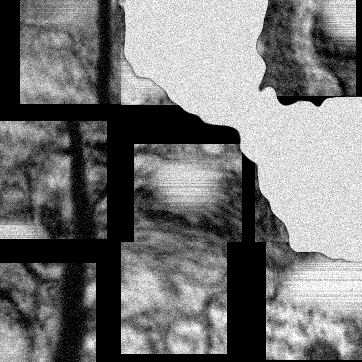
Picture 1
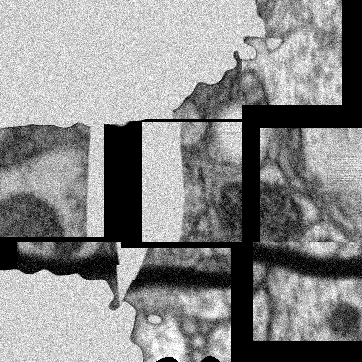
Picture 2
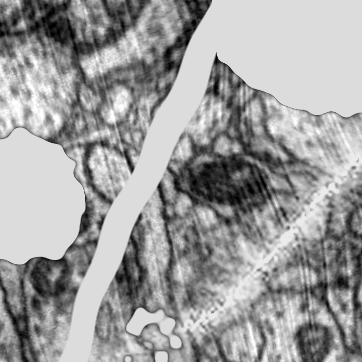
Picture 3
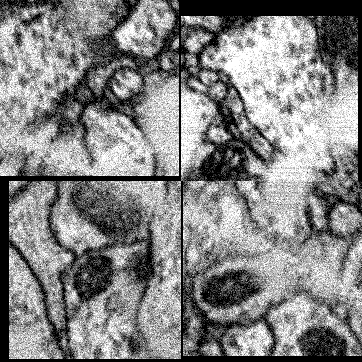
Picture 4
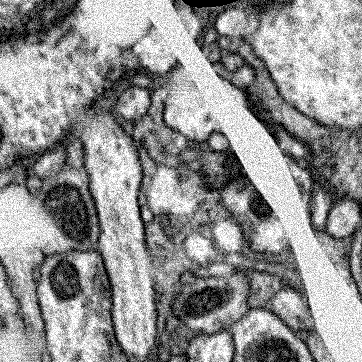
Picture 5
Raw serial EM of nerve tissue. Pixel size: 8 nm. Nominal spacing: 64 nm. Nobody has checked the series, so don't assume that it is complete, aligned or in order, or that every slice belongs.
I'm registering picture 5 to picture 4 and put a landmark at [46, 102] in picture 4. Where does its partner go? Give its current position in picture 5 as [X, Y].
[57, 132]

